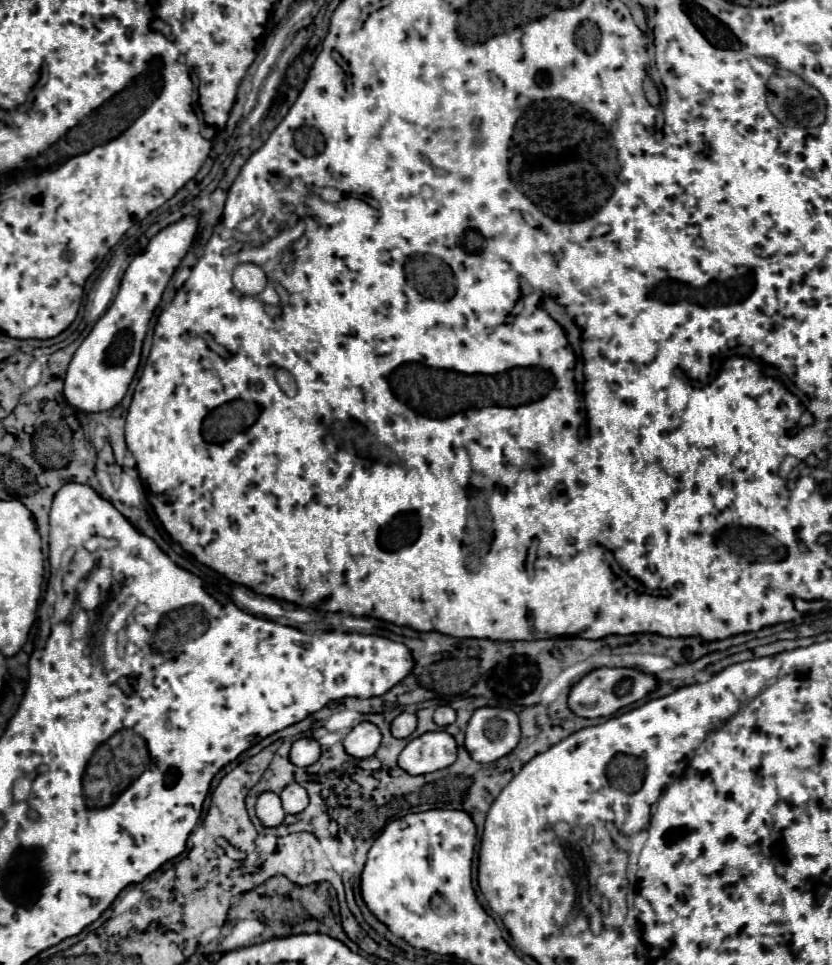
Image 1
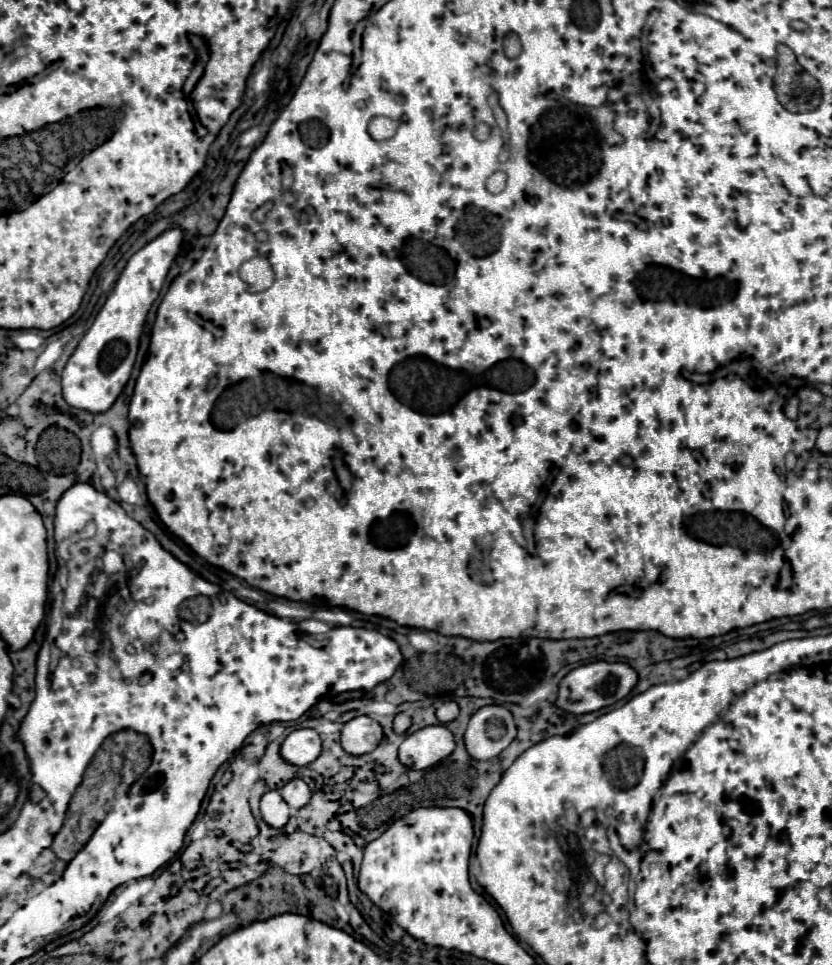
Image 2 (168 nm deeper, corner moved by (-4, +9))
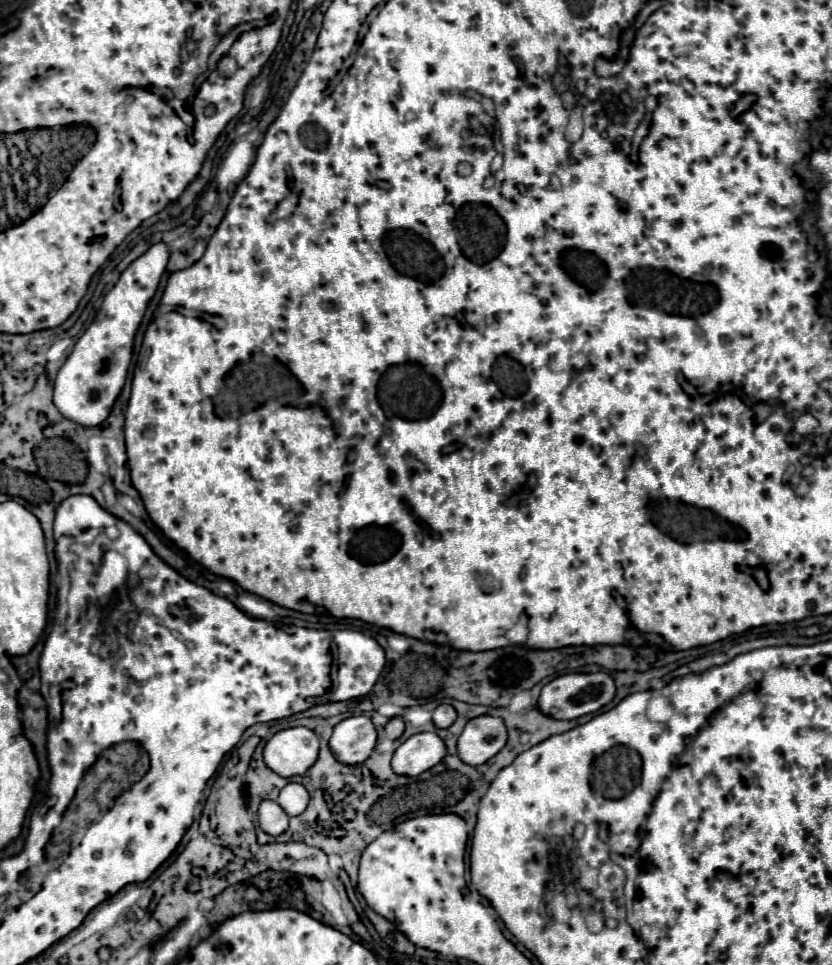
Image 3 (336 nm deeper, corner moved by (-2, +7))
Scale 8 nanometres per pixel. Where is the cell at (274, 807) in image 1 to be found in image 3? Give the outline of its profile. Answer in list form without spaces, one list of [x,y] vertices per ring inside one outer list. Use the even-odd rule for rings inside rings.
[[[265,800],[259,806],[259,826],[265,834],[271,836],[279,836],[283,832],[287,832],[289,828],[289,816],[285,814],[285,810],[273,802],[273,800]]]

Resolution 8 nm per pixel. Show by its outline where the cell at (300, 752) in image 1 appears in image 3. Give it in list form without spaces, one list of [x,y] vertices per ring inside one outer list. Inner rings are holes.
[[[303,726],[279,730],[271,736],[263,750],[265,764],[283,778],[303,776],[317,760],[317,754],[319,740],[313,730]]]

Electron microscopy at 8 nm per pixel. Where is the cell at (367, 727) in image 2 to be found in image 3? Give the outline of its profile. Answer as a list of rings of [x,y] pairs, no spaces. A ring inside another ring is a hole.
[[[351,716],[341,720],[329,738],[329,748],[341,764],[355,766],[365,762],[375,748],[377,732],[367,716]]]

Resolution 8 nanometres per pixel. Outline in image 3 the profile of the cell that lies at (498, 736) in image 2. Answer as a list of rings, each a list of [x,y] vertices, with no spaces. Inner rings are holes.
[[[479,716],[467,722],[457,740],[457,754],[469,766],[485,764],[507,742],[507,730],[501,718]]]

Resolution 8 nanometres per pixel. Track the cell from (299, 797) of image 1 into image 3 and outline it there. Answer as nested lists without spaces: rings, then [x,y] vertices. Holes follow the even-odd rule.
[[[291,782],[291,784],[287,784],[287,786],[281,790],[281,794],[279,794],[279,798],[277,798],[277,804],[279,804],[289,816],[299,816],[299,814],[305,812],[305,808],[307,808],[307,804],[309,804],[309,794],[307,794],[305,786]]]

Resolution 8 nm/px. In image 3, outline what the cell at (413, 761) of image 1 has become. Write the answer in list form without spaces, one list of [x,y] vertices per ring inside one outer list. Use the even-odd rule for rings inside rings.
[[[421,732],[407,738],[393,754],[391,768],[401,776],[419,776],[433,768],[445,756],[443,740],[433,732]]]

